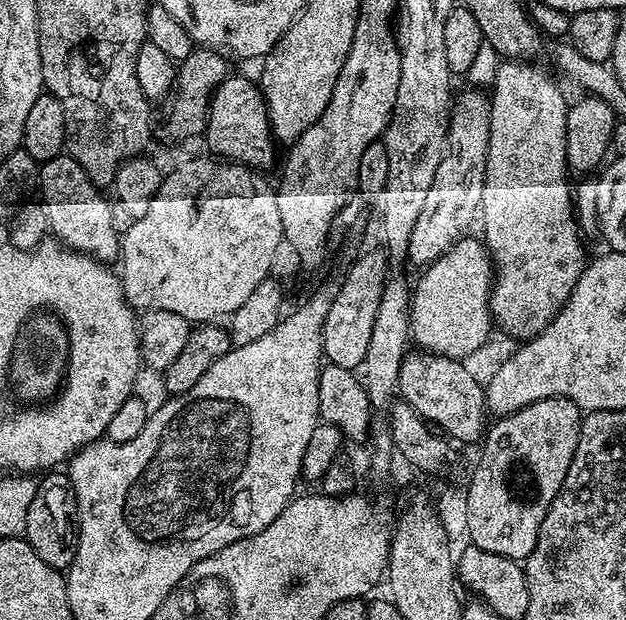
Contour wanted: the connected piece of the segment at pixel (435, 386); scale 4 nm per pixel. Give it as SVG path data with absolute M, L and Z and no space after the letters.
M421 349L411 350L400 365L397 394L401 402L407 403L417 415L451 440L470 443L473 439L483 438L488 420L486 393L483 384L468 373L463 360L432 355Z

